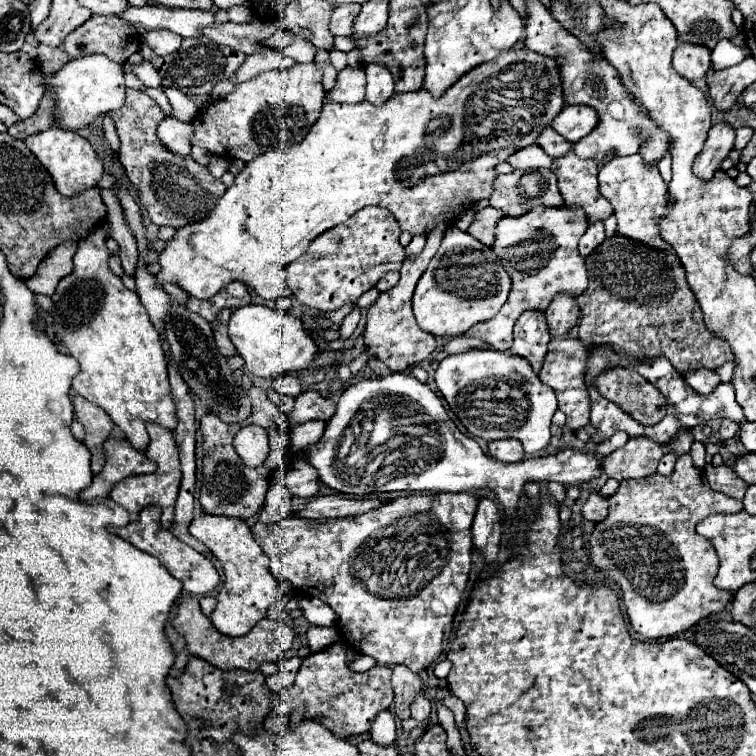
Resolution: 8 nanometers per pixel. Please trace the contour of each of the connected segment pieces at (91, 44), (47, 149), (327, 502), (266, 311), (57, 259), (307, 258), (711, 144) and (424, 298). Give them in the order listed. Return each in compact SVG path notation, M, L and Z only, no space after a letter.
M92 16L84 26L64 38L62 48L70 58L80 58L90 52L102 52L118 64L140 50L140 38L132 24L116 16Z
M52 126L40 134L34 134L26 140L28 150L32 150L32 154L40 160L40 164L48 170L48 174L52 176L56 190L68 198L96 186L104 174L104 166L102 160L98 158L96 150L92 148L92 144L82 138L78 132L72 130L62 130L58 126Z
M340 494L332 496L318 496L304 504L296 516L300 518L348 518L356 514L364 514L372 508L378 508L382 502L380 500L370 500L370 498L344 498Z
M248 304L238 308L228 322L228 336L236 346L236 352L246 362L244 370L260 378L302 370L314 360L318 352L316 342L304 330L298 318L292 318L292 314L284 314L280 310L274 310L262 304Z
M64 242L64 244L56 246L56 248L40 262L36 274L34 274L30 280L26 280L26 286L28 286L34 294L52 296L58 280L70 274L70 266L72 266L74 254L76 254L76 242Z
M376 206L362 208L344 224L312 240L308 252L288 266L288 288L298 302L320 312L332 312L344 304L352 304L360 294L374 288L386 272L400 270L404 262L400 234L402 230L388 210Z
M726 122L712 126L702 152L694 160L694 174L700 180L712 180L712 174L716 174L722 168L722 162L724 158L728 158L732 148L734 148L734 128L728 126Z
M450 226L442 238L440 250L430 260L414 292L414 316L422 330L434 336L460 336L476 322L490 320L504 306L510 292L510 278L494 256L492 248L482 246L468 232Z

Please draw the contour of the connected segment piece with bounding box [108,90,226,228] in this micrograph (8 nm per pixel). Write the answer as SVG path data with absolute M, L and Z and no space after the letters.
M128 90L124 106L108 112L108 116L114 120L120 140L118 158L130 182L138 190L142 206L148 210L148 216L156 226L182 228L184 224L190 224L196 216L204 216L214 208L216 199L226 190L224 184L192 158L176 156L160 144L160 140L156 138L156 128L164 120L164 114L148 94L140 90Z

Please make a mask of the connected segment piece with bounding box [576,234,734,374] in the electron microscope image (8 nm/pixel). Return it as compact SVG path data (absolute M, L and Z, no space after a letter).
M620 234L604 240L588 258L588 288L578 296L578 338L586 344L610 344L618 354L636 358L668 358L684 374L696 368L718 368L734 360L726 340L704 326L700 306L686 284L676 254L666 254Z

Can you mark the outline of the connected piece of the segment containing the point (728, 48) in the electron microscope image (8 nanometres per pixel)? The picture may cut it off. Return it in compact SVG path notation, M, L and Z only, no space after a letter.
M720 40L712 50L712 66L726 68L726 66L740 64L748 56L748 52L750 52L748 46L736 46L730 40Z

